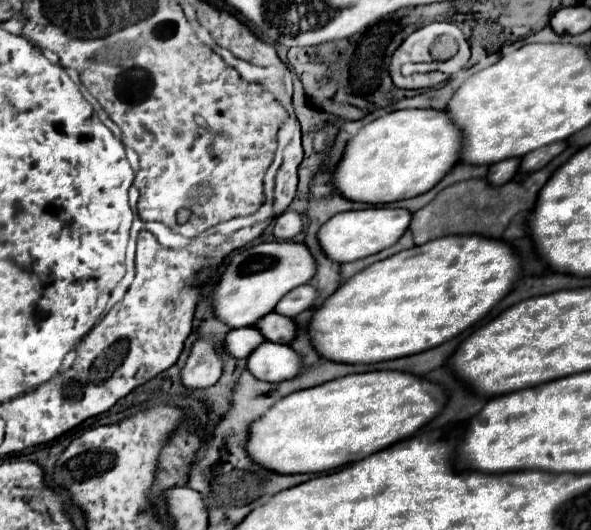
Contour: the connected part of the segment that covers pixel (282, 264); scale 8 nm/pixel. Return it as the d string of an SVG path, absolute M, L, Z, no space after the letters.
M262 242L234 254L216 292L216 316L232 328L254 326L260 318L274 312L278 300L290 290L310 282L316 272L316 260L306 244L300 242Z

